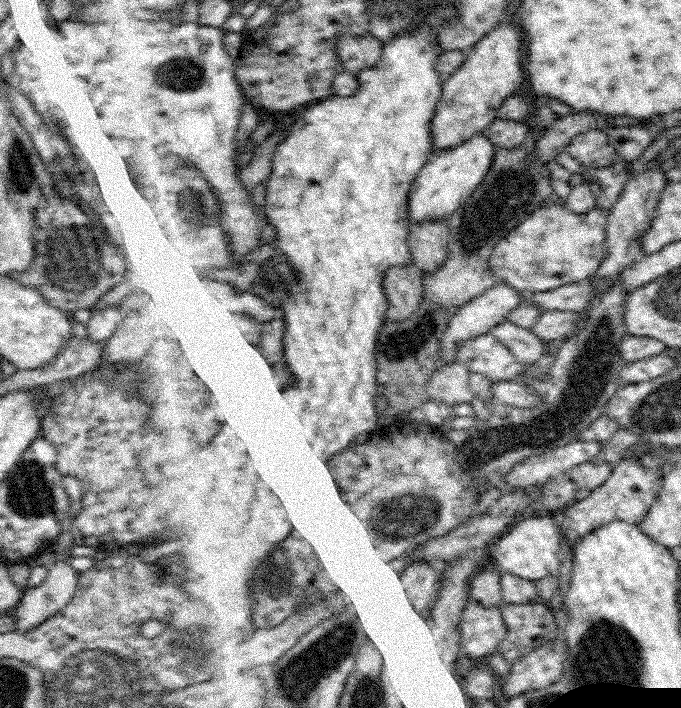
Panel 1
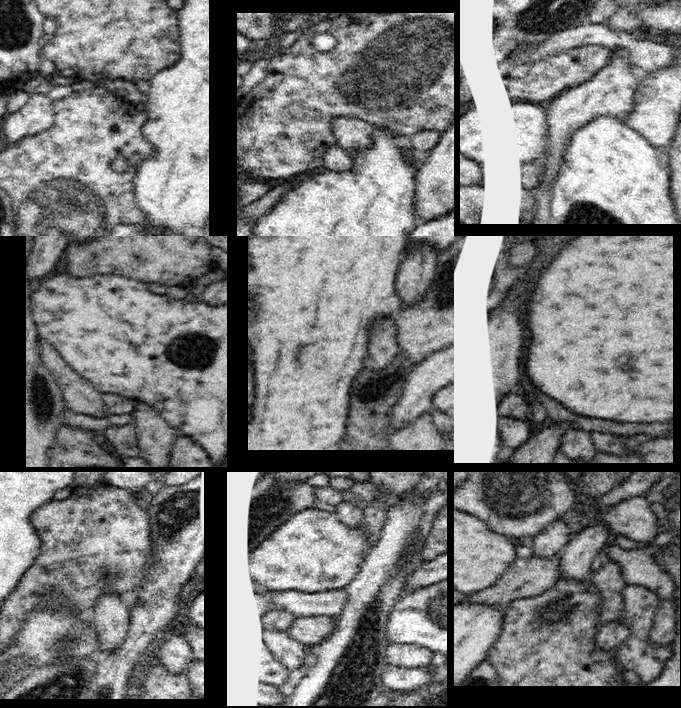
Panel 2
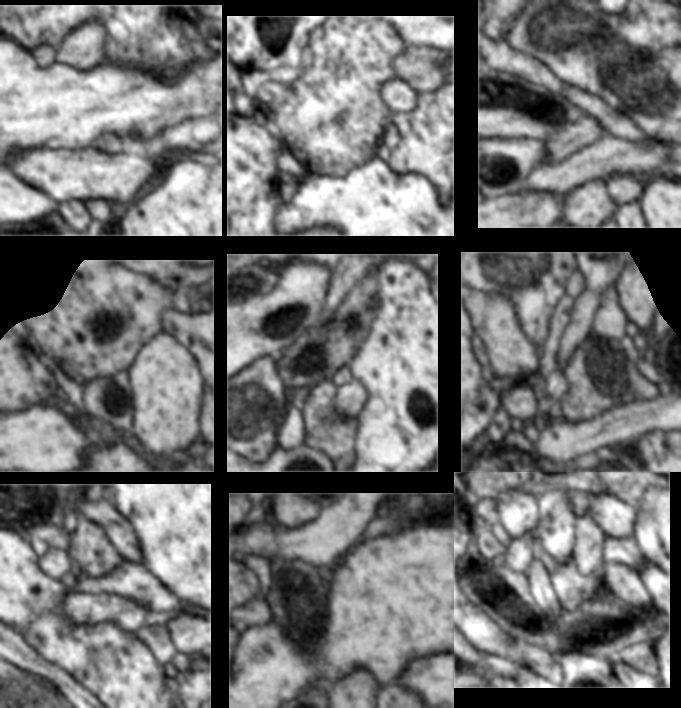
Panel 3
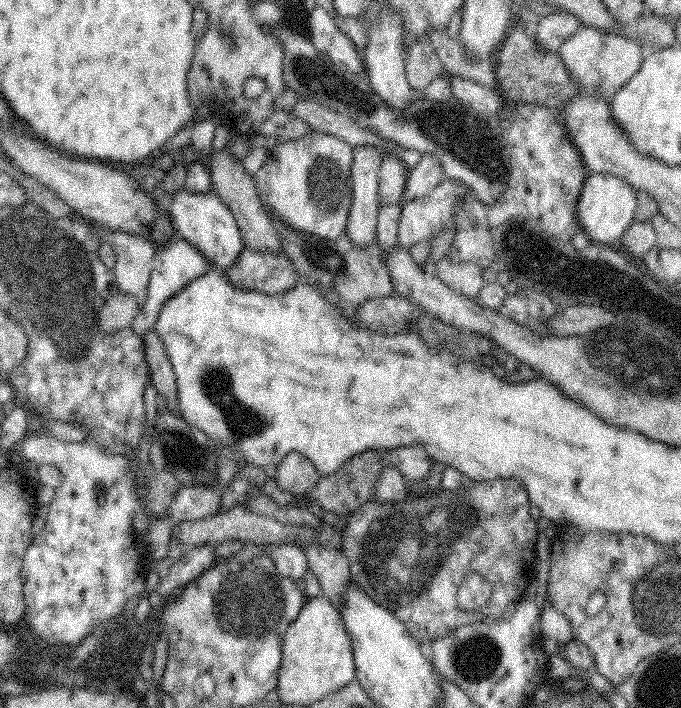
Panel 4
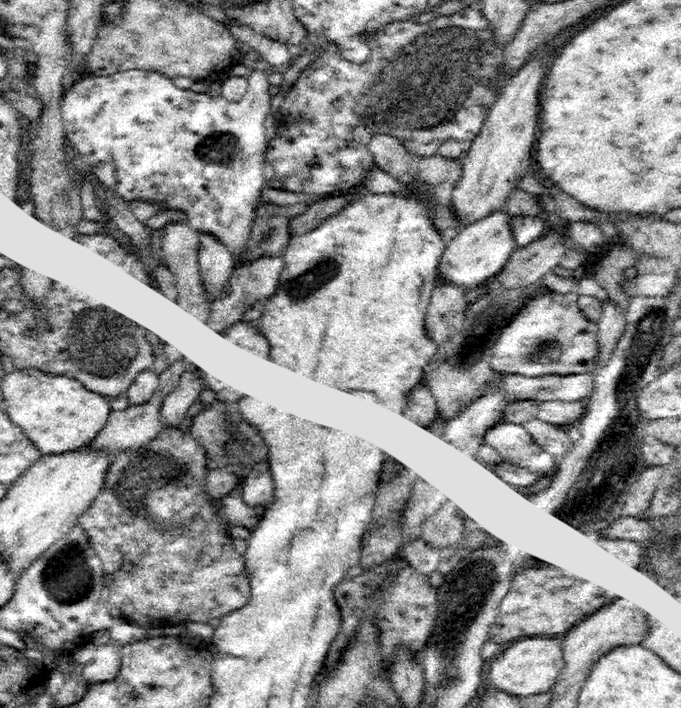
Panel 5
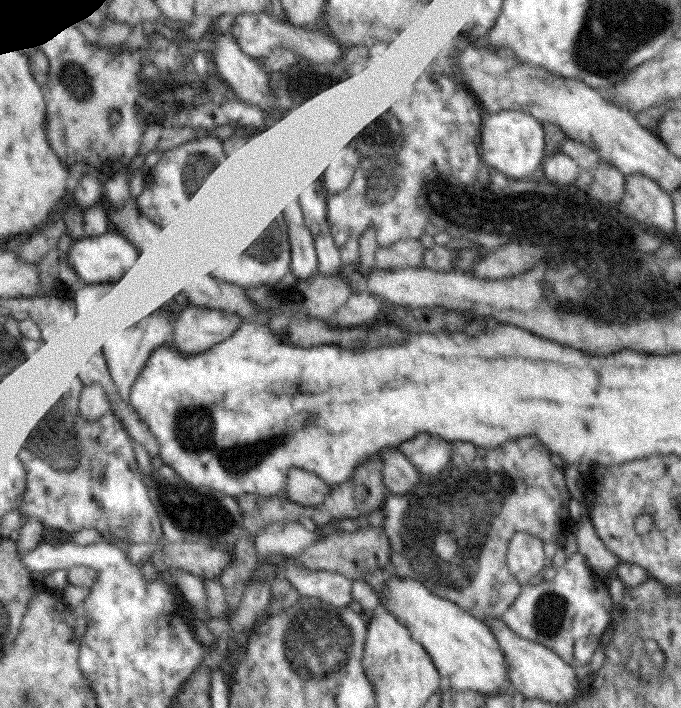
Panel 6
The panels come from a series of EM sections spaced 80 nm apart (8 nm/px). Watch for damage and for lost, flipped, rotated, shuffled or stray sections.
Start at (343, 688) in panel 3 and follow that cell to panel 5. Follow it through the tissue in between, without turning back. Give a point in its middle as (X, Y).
(421, 410)

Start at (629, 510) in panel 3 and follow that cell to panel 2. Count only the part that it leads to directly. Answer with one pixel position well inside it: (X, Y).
(442, 369)

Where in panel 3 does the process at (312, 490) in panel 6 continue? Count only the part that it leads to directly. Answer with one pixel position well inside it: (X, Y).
(290, 510)

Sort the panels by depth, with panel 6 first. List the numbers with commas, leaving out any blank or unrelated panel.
6, 4, 5, 2, 1, 3

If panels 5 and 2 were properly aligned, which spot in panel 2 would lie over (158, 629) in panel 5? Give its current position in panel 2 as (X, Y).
(90, 83)

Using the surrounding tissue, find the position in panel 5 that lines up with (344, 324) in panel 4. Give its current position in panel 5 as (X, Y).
(405, 384)

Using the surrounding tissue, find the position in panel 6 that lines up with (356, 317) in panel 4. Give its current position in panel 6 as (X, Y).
(316, 332)

